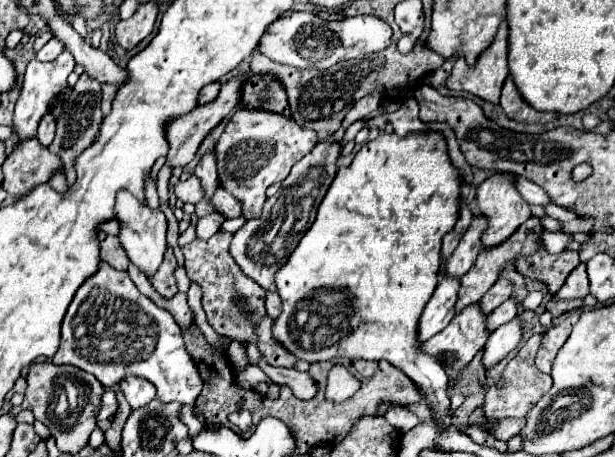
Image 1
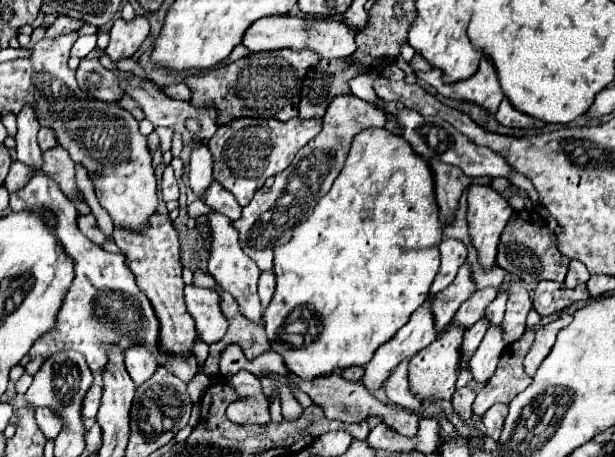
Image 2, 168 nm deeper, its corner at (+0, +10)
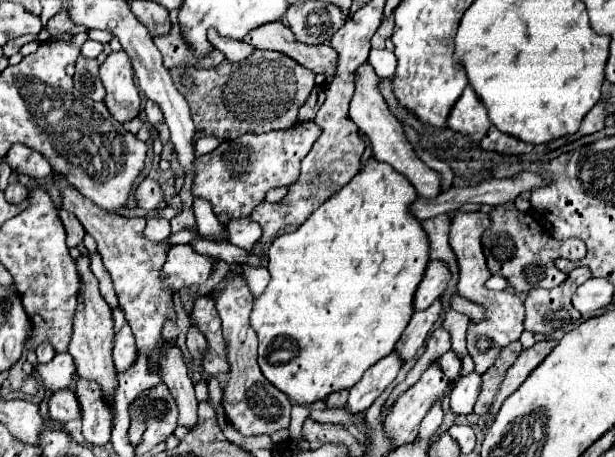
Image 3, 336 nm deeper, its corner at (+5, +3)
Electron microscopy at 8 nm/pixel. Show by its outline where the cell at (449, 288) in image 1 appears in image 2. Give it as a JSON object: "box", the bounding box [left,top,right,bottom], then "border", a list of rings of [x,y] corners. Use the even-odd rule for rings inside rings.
{"box":[362,298,436,392],"border":[[[428,298],[426,304],[420,306],[420,310],[416,310],[410,316],[408,324],[402,326],[402,330],[390,342],[382,344],[376,350],[372,362],[366,366],[362,376],[362,384],[366,390],[372,392],[382,388],[382,384],[388,380],[388,376],[402,360],[412,358],[414,354],[418,354],[422,348],[436,340],[430,302],[432,298]]]}

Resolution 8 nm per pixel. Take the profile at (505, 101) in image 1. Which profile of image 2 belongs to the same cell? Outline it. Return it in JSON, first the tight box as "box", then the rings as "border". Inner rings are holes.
{"box":[496,98,544,128],"border":[[[504,98],[498,112],[496,112],[496,122],[502,124],[502,126],[508,126],[508,128],[542,128],[544,124],[518,112],[516,108],[510,106],[510,102]]]}

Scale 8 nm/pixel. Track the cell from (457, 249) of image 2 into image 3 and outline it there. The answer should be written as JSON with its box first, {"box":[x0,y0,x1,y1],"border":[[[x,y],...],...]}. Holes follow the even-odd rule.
{"box":[415,259,451,311],"border":[[[435,259],[427,265],[427,271],[425,271],[425,277],[415,293],[415,309],[417,311],[423,311],[427,309],[437,297],[441,297],[441,293],[447,289],[451,281],[451,271],[449,271],[449,265],[441,259]]]}

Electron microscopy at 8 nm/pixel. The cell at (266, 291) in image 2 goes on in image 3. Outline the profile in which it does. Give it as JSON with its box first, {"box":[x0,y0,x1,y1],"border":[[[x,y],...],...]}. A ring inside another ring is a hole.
{"box":[241,263,269,297],"border":[[[243,263],[241,269],[243,269],[243,275],[247,279],[247,285],[249,285],[253,297],[259,297],[269,283],[269,271],[265,267],[253,267],[247,263]]]}

